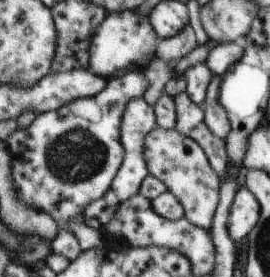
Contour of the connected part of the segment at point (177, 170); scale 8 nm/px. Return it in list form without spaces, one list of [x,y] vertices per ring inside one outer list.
[[[155,127],[144,137],[144,161],[148,173],[163,182],[167,191],[180,201],[184,208],[184,218],[193,225],[201,226],[209,231],[211,215],[216,211],[217,187],[219,177],[213,173],[207,154],[197,145],[196,141],[179,133],[175,128],[166,130]]]

